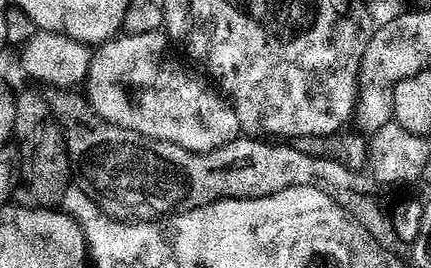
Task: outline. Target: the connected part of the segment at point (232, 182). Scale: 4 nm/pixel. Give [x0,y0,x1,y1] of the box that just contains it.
[40,86,395,249]

